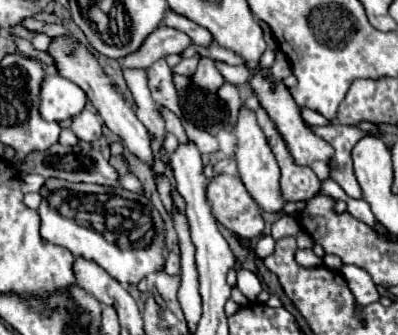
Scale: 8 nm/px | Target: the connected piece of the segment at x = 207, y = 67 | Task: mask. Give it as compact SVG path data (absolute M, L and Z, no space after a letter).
M201 58L199 66L197 66L197 72L193 74L191 80L193 80L193 84L197 84L199 88L207 88L207 90L211 90L211 92L217 92L219 86L225 82L223 76L221 76L221 72L215 68L213 60L209 60L209 58Z

